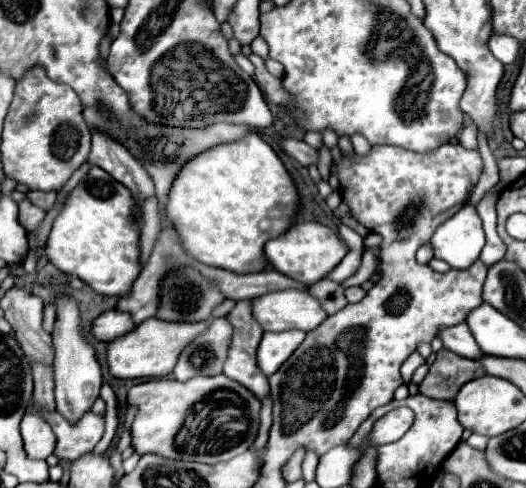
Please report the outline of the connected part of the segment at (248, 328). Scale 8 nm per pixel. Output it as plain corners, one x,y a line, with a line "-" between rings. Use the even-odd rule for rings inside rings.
239,300
237,306
227,314
233,324
233,342
223,368
223,374
231,380
247,386
255,398
265,398
269,394
269,382
257,368
255,350
263,336
263,328
255,322
251,314
251,300

